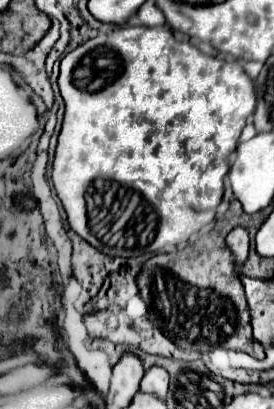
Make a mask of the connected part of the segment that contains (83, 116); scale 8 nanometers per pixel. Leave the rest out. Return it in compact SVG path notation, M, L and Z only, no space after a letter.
M122 26L110 34L98 34L96 38L64 54L60 62L58 86L66 104L66 112L64 112L64 124L58 136L58 146L52 162L52 182L68 214L68 224L78 236L82 236L90 246L94 246L96 250L108 256L130 258L140 254L162 252L168 246L178 246L180 242L186 242L202 226L214 220L216 208L222 202L224 176L228 174L228 168L230 168L228 156L236 148L240 132L246 126L246 118L254 112L254 106L256 106L254 82L240 64L208 56L200 52L196 46L192 46L190 42L178 42L172 36L168 26L156 26L156 28Z

